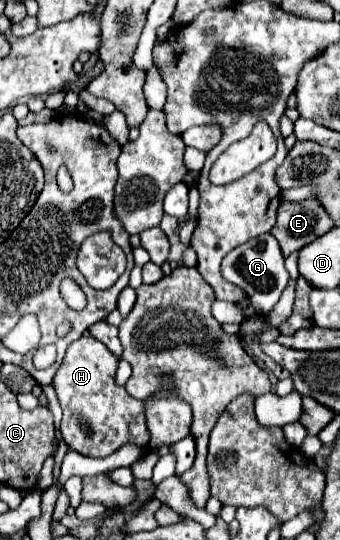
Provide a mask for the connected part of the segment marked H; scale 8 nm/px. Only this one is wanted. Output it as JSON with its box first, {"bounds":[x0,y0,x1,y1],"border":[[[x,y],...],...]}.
{"bounds":[53,335,149,457],"border":[[[91,335],[69,345],[53,387],[63,407],[59,429],[71,451],[85,457],[107,457],[131,439],[147,445],[149,431],[145,425],[145,403],[133,399],[125,387],[115,383],[117,365],[119,359]]]}

